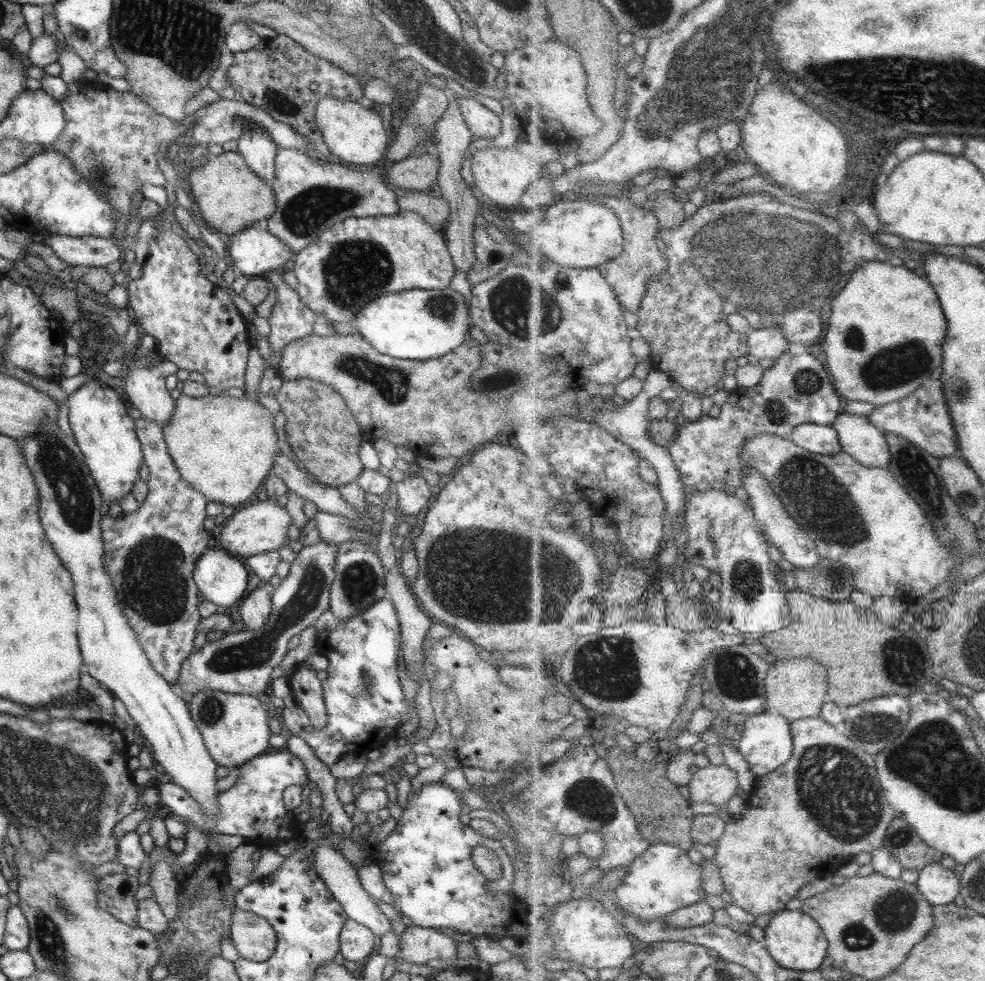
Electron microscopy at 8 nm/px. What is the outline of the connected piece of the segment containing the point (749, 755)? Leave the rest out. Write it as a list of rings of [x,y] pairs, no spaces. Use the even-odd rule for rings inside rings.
[[[767,710],[746,717],[738,750],[750,766],[751,772],[757,777],[764,777],[774,770],[779,770],[779,767],[784,766],[793,756],[792,723],[789,723],[782,714],[771,713]]]

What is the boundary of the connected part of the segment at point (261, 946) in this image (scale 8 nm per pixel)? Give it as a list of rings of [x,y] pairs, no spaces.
[[[234,909],[229,927],[229,937],[242,961],[263,962],[274,951],[276,936],[263,917]]]

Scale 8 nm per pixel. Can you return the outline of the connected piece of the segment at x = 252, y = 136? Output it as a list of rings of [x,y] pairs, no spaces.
[[[248,130],[237,139],[237,150],[245,166],[267,186],[274,181],[276,144],[262,130]]]

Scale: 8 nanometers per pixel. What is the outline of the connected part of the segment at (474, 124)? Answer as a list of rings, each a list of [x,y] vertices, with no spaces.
[[[459,97],[458,105],[466,127],[474,138],[495,138],[500,133],[500,117],[471,97]]]

